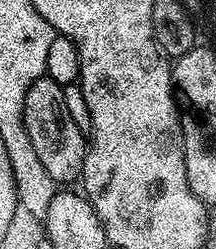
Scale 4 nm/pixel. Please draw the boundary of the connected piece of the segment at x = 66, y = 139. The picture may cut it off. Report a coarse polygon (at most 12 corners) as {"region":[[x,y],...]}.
{"region":[[45,77],[26,92],[24,123],[54,183],[84,174],[89,140]]}

